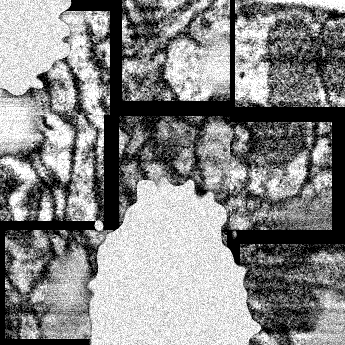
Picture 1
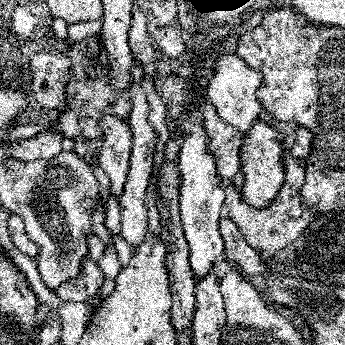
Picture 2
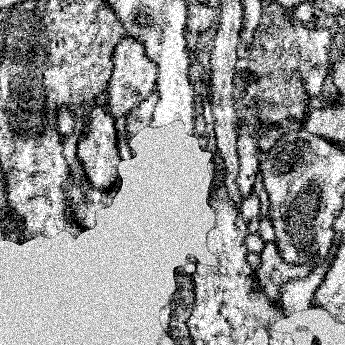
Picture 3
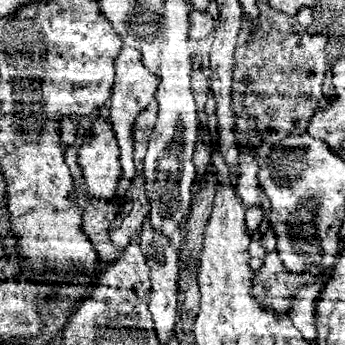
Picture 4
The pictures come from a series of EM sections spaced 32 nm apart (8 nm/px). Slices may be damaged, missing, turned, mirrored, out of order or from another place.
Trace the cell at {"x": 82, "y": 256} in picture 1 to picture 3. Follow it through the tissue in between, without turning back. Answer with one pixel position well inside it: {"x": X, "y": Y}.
{"x": 255, "y": 243}

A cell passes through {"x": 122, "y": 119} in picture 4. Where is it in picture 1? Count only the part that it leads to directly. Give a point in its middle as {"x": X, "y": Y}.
{"x": 188, "y": 67}

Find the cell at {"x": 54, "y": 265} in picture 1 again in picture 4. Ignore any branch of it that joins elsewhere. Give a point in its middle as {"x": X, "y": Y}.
{"x": 274, "y": 284}

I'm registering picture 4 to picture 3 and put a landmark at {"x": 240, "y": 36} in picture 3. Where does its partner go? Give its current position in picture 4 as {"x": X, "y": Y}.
{"x": 241, "y": 41}

